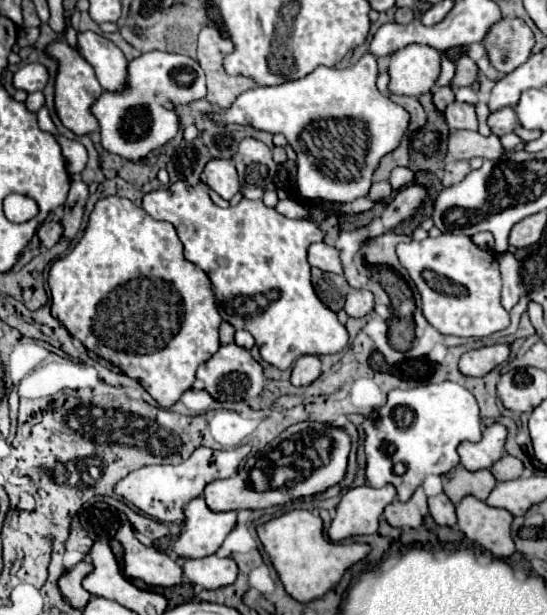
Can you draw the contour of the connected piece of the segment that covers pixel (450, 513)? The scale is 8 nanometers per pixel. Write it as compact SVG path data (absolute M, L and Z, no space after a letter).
M445 493L429 497L429 513L433 515L437 525L449 525L449 527L453 527L457 523L455 505L449 501L449 497Z

